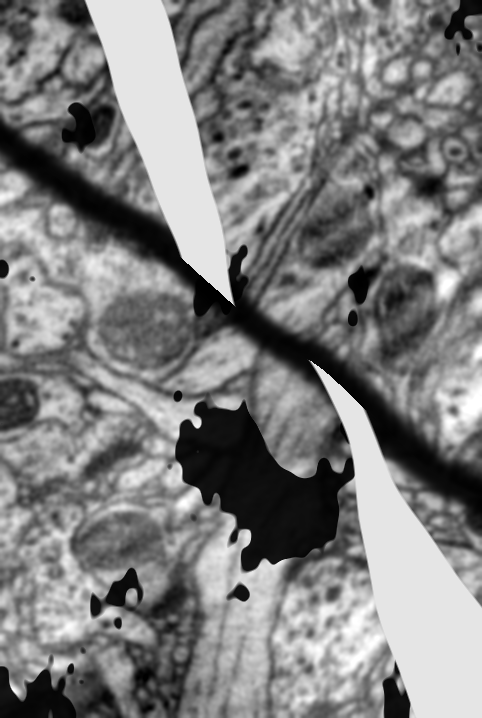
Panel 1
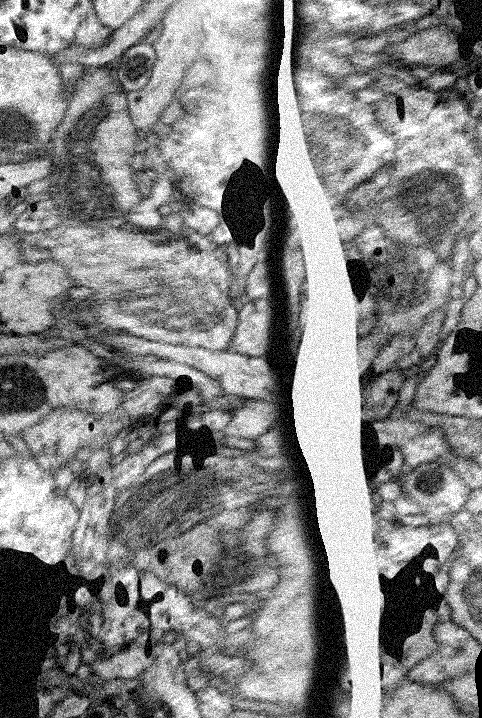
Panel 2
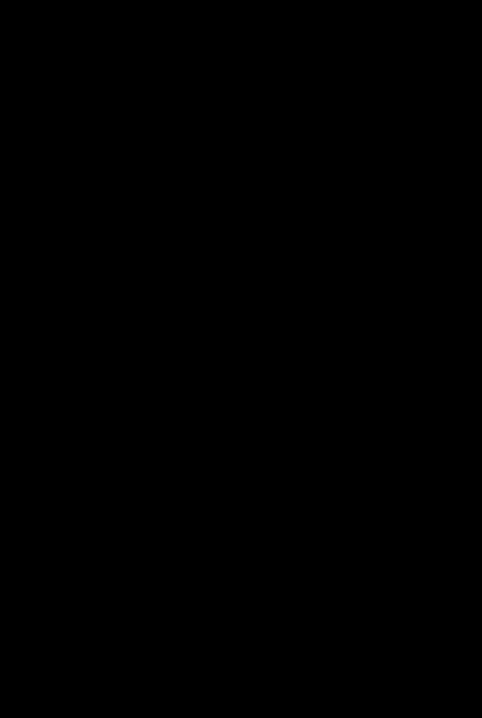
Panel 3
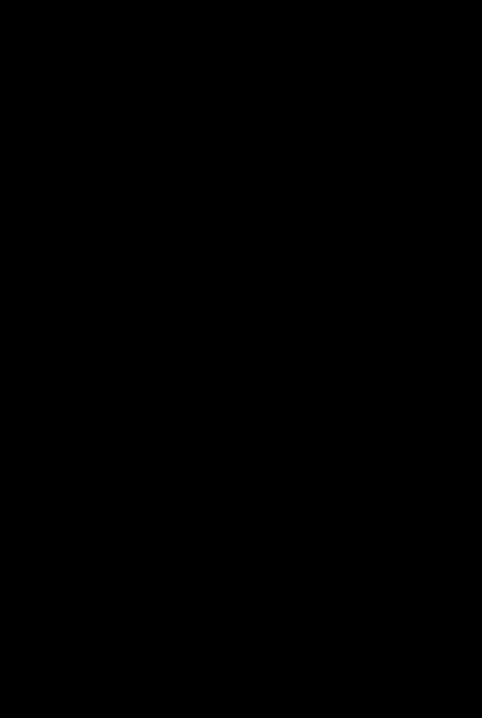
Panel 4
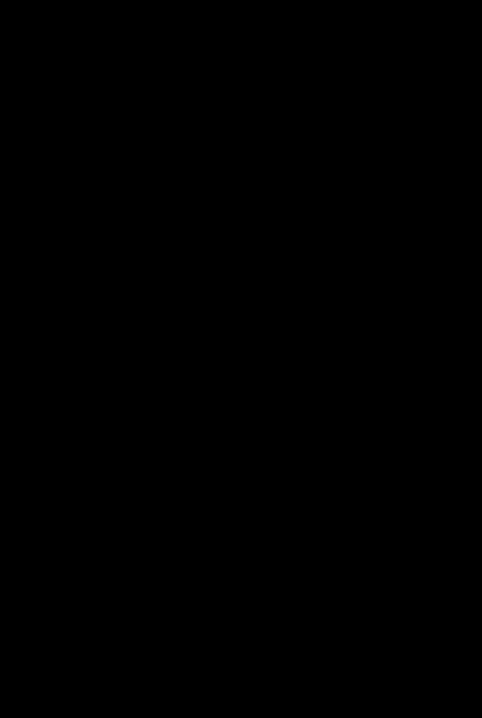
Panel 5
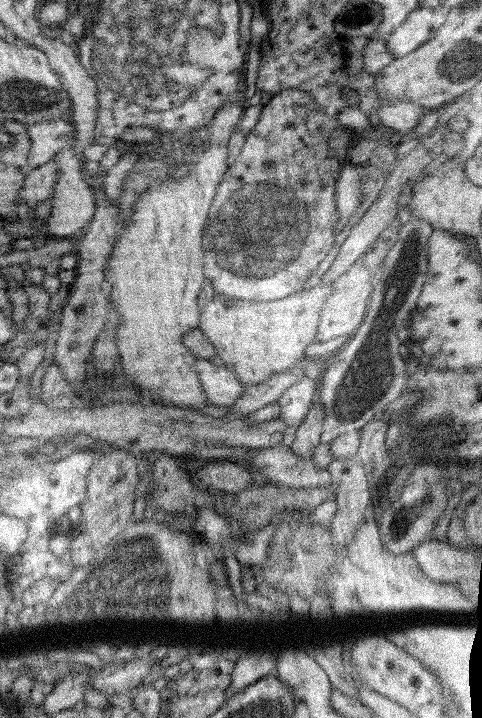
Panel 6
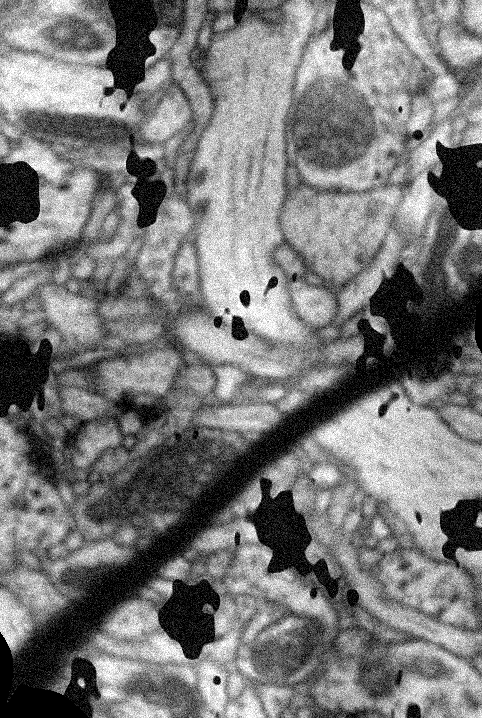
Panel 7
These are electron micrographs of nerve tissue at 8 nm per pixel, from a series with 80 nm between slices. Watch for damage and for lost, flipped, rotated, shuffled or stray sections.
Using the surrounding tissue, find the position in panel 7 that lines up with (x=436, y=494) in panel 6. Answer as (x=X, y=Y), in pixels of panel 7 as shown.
(x=446, y=360)

